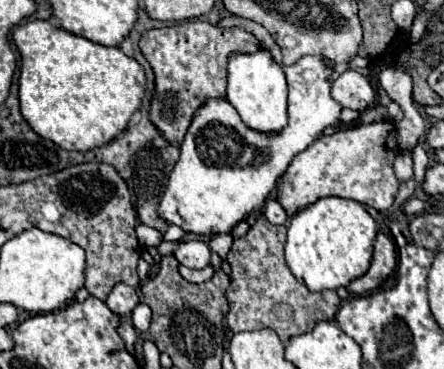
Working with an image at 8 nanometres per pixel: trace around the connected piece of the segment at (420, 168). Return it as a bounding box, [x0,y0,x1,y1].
[412,145,428,183]

